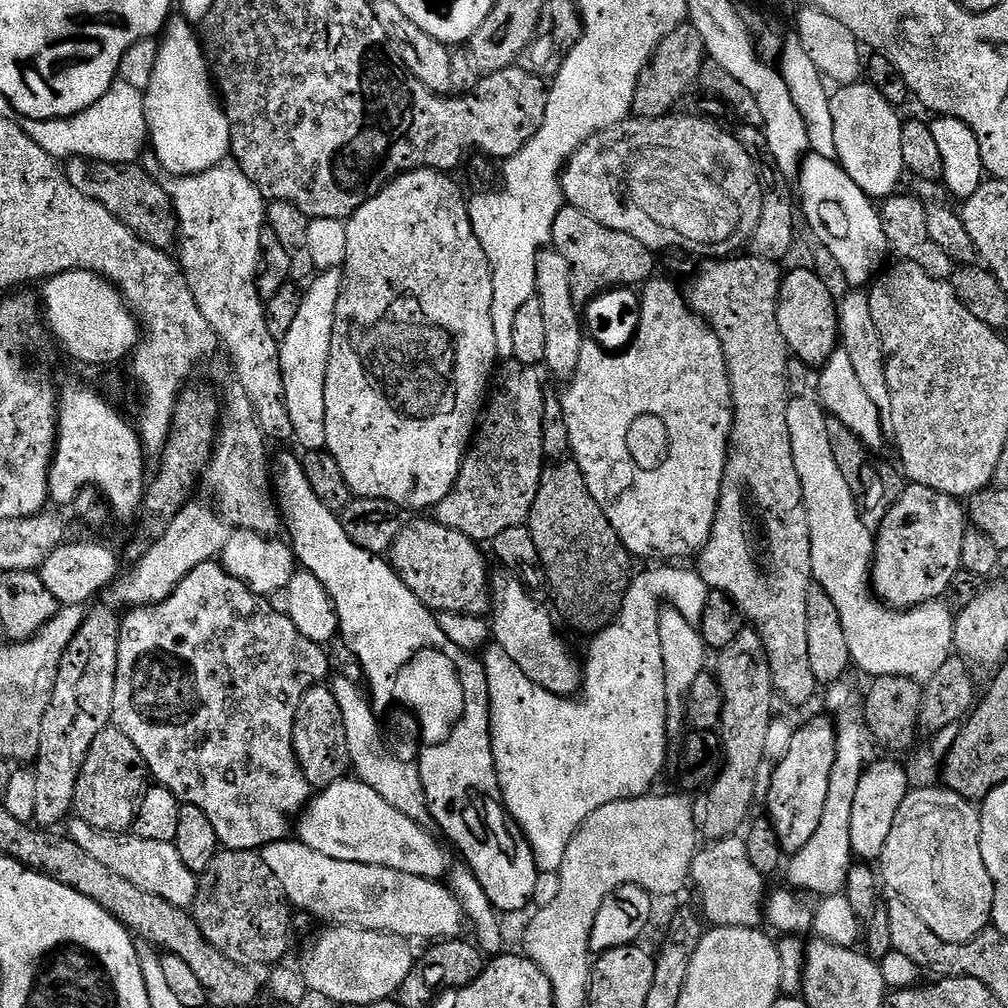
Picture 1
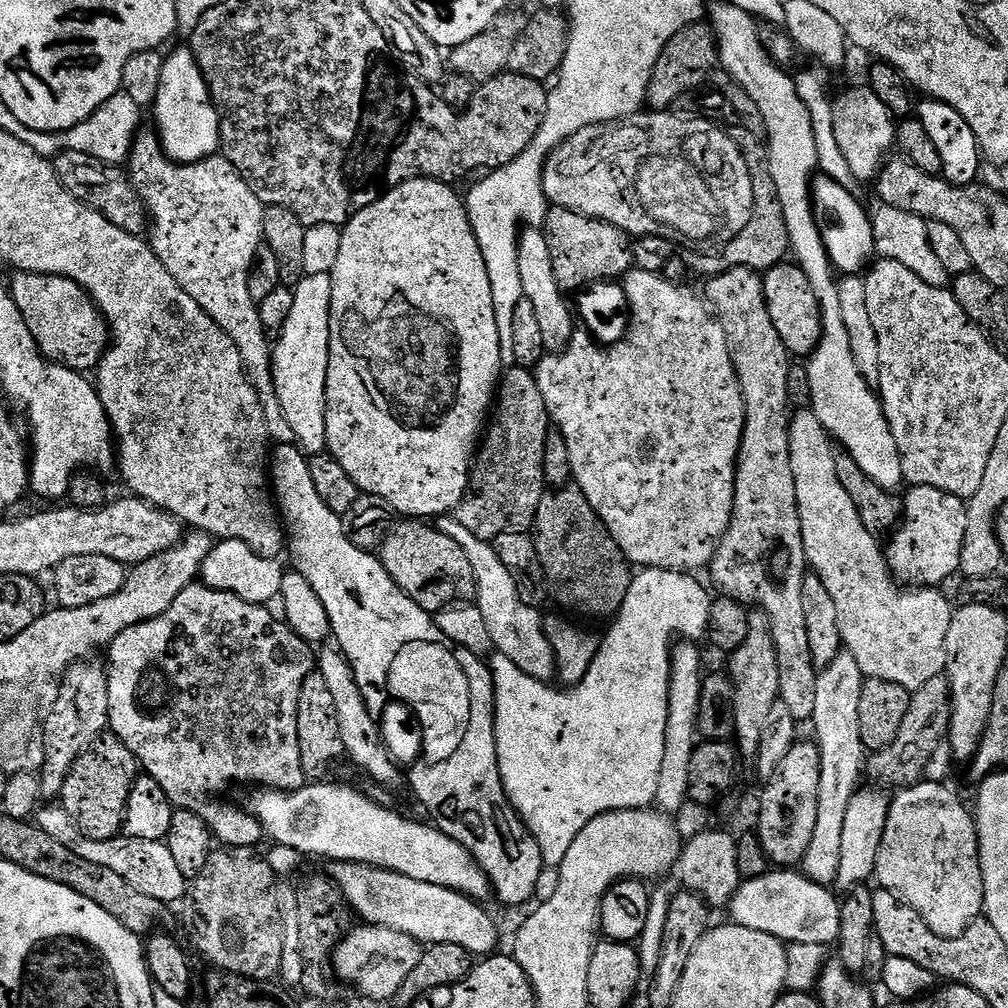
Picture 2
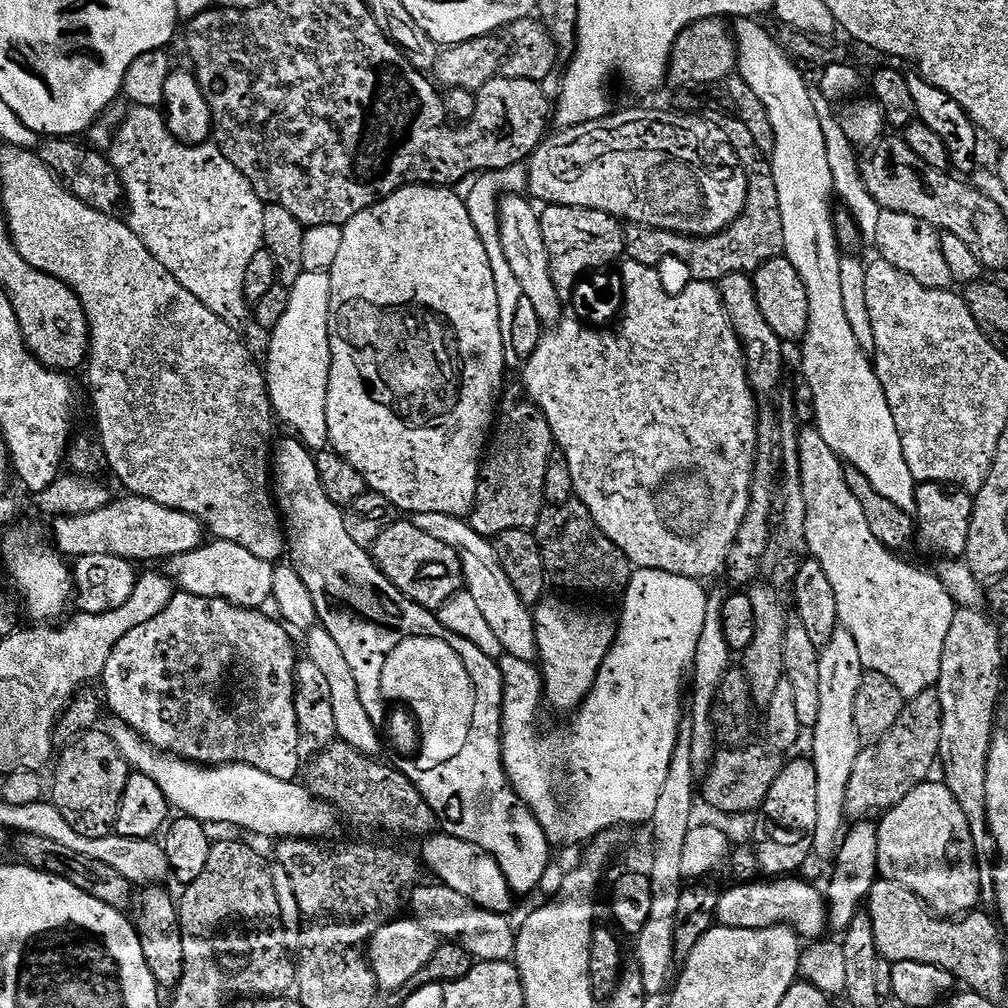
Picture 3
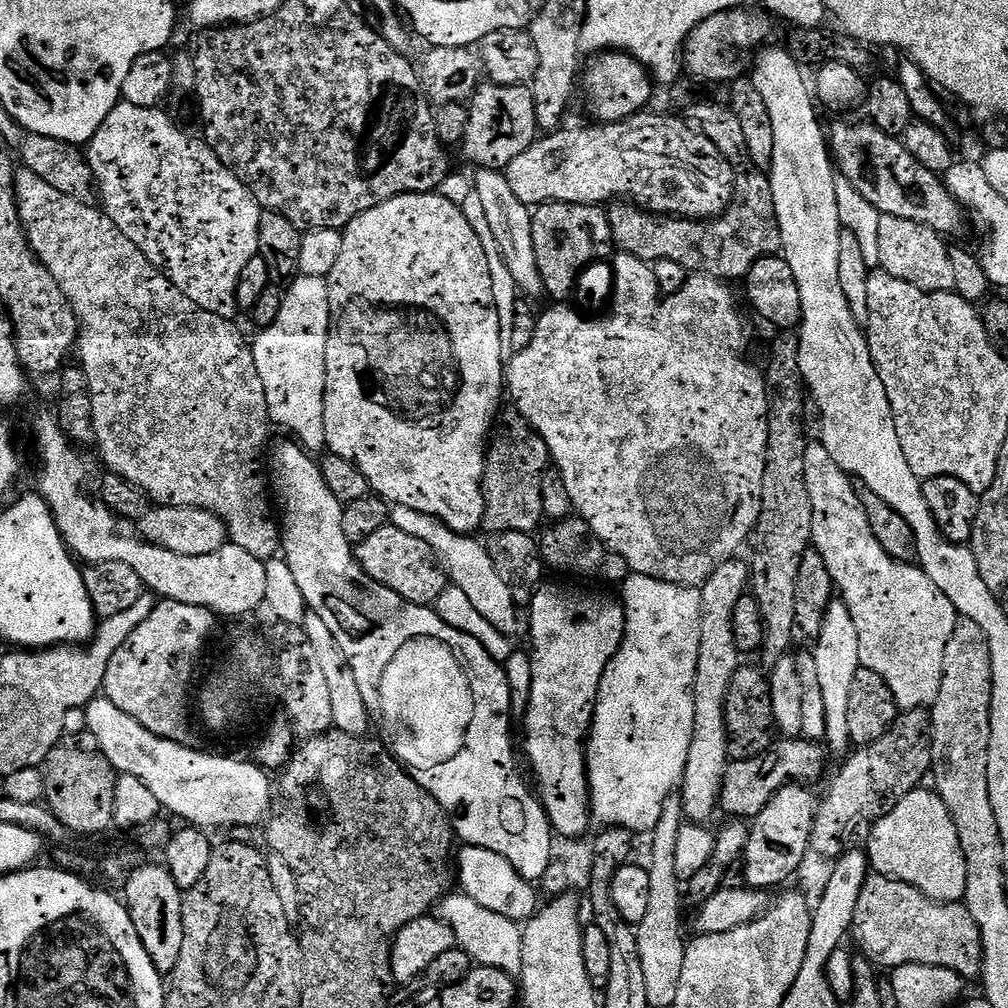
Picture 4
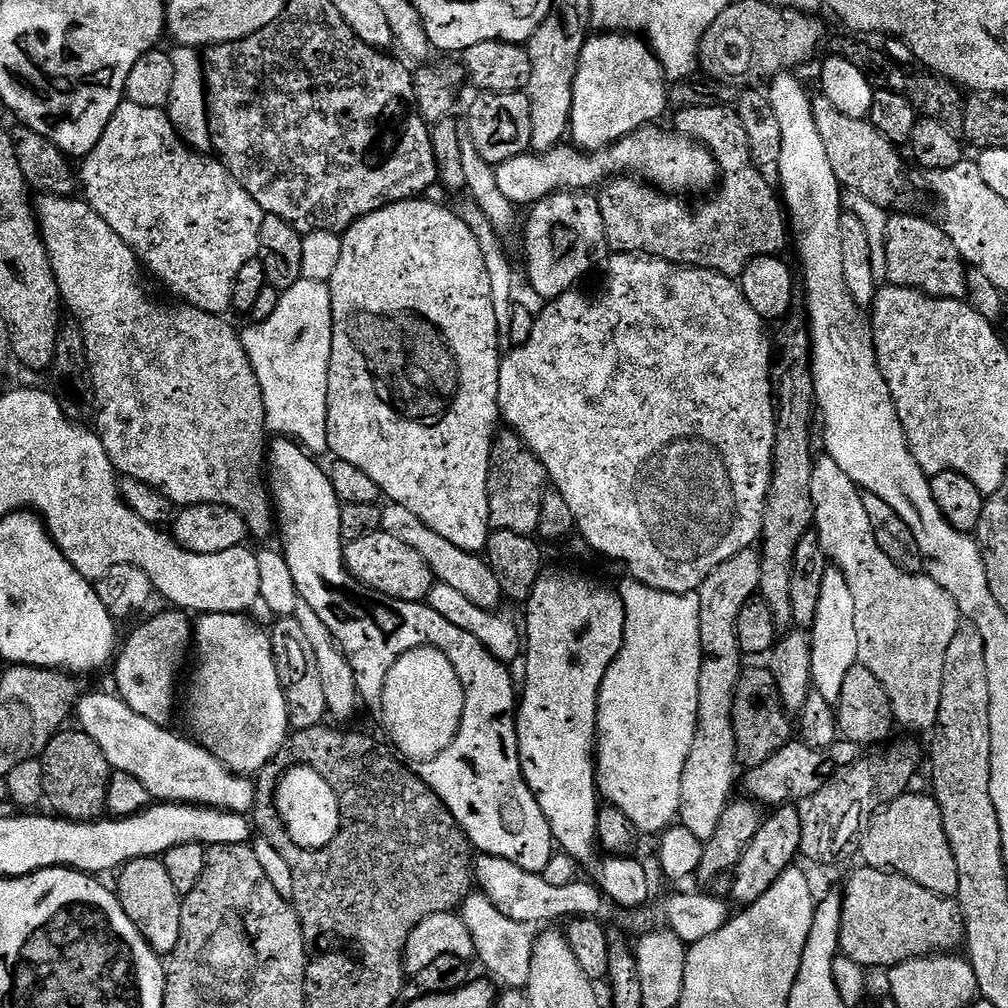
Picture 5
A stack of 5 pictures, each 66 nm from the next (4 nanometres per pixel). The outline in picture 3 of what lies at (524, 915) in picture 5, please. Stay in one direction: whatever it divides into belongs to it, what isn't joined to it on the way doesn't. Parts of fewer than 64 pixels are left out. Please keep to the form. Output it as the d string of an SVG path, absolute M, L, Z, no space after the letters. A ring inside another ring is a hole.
M432 834L423 841L425 869L433 872L435 879L445 888L462 894L462 898L470 898L482 910L490 910L501 914L511 913L514 893L508 887L506 876L492 856L481 854L470 842L462 842L462 838L454 838L447 834Z

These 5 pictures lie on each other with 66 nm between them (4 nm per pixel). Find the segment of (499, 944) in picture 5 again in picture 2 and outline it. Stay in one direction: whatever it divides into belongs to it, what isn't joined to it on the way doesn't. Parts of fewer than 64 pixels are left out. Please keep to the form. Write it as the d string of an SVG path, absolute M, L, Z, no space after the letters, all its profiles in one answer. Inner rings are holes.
M340 862L335 868L334 883L344 897L344 903L359 919L360 916L364 919L361 921L365 925L377 924L379 928L410 934L410 938L424 946L462 946L462 950L476 958L484 958L497 951L500 932L483 903L446 886L430 886L430 882L418 882L415 878L406 878L384 868L372 868L369 864Z

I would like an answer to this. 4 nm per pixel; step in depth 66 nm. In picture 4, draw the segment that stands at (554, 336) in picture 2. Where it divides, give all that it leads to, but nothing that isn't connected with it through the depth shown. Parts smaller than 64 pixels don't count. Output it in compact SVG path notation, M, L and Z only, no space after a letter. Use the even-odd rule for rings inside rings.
M481 168L475 173L476 188L474 195L482 202L482 211L486 213L486 222L490 226L490 234L494 234L494 242L498 242L498 250L506 262L506 270L510 270L510 278L514 278L517 289L524 292L525 297L545 295L542 274L538 274L538 257L534 254L534 230L532 229L533 209L523 204L510 190L510 182L503 171L494 168Z

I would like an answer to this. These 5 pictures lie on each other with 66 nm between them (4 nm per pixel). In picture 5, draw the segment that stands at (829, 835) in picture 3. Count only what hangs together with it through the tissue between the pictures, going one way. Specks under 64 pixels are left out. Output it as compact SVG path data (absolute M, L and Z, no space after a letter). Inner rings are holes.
M834 566L822 574L822 594L818 594L818 614L810 629L812 647L811 687L826 702L833 706L839 704L846 674L858 662L858 630L854 626L854 597L850 594L850 582Z

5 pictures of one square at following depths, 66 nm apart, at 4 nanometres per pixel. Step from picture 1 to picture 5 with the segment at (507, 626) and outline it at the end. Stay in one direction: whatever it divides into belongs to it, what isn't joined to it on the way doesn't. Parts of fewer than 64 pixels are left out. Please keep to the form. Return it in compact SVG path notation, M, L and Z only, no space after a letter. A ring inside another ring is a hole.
M389 503L387 507L382 511L382 522L380 523L382 531L386 534L394 534L394 538L398 538L398 542L406 542L406 546L414 546L414 550L418 550L418 554L422 554L422 558L426 558L433 577L439 583L466 594L466 598L470 598L470 602L474 602L474 606L493 610L501 607L502 593L498 586L498 578L494 578L494 570L483 555L458 550L458 546L446 542L446 538L442 538L442 534L434 534L434 530L430 530L417 516L410 514L410 510L406 510L406 506Z

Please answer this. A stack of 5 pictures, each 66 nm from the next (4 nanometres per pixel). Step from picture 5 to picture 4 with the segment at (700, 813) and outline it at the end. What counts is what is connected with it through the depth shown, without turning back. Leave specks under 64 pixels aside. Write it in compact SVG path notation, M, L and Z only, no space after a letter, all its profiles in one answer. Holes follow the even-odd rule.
M740 558L722 562L714 574L700 588L702 598L702 634L698 646L698 670L694 678L694 734L690 738L690 754L686 758L686 770L678 789L680 801L684 806L684 815L692 822L708 822L712 815L717 815L720 802L720 791L724 775L730 763L730 741L726 730L726 694L730 690L730 678L742 667L742 653L734 642L734 606L738 606L738 598L742 598L750 588L750 568Z

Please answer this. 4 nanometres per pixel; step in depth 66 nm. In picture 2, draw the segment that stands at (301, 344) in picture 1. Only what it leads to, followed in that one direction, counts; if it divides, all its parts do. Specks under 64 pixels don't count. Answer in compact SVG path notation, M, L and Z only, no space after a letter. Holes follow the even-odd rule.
M314 274L313 276L305 275L304 279L299 284L295 285L295 300L294 306L285 322L282 332L278 336L278 341L275 345L272 354L272 377L276 383L276 393L278 400L282 402L282 412L286 414L286 422L290 422L290 430L294 430L299 447L303 449L308 456L316 456L320 452L327 449L326 442L326 370L328 369L328 347L330 346L330 306L332 305L332 277L329 274Z

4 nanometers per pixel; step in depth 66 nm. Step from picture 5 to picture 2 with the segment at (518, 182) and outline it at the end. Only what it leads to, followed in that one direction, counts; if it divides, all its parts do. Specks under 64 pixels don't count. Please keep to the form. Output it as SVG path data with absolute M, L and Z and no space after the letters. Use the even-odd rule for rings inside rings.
M644 110L622 119L612 120L603 125L594 135L593 129L583 128L574 134L571 140L565 140L554 151L548 154L544 162L544 194L548 198L549 205L557 208L569 208L571 212L581 212L583 216L589 216L595 220L606 221L607 224L618 225L620 229L634 238L645 236L657 236L669 242L688 244L684 246L696 246L692 244L710 244L718 240L728 240L732 236L741 233L746 228L753 216L754 186L750 176L749 167L746 165L745 156L739 146L732 140L731 133L725 132L716 125L704 120L702 116L685 116L668 110Z

